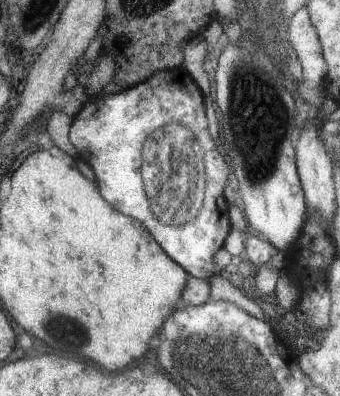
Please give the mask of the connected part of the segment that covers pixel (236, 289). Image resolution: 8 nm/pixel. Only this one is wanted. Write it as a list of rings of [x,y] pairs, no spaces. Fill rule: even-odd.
[[[222,275],[211,277],[208,282],[211,284],[211,298],[214,301],[226,301],[238,306],[243,311],[252,314],[253,317],[261,318],[267,315],[265,310],[259,306],[256,301],[249,295],[248,291],[238,286],[238,280],[230,282]]]

